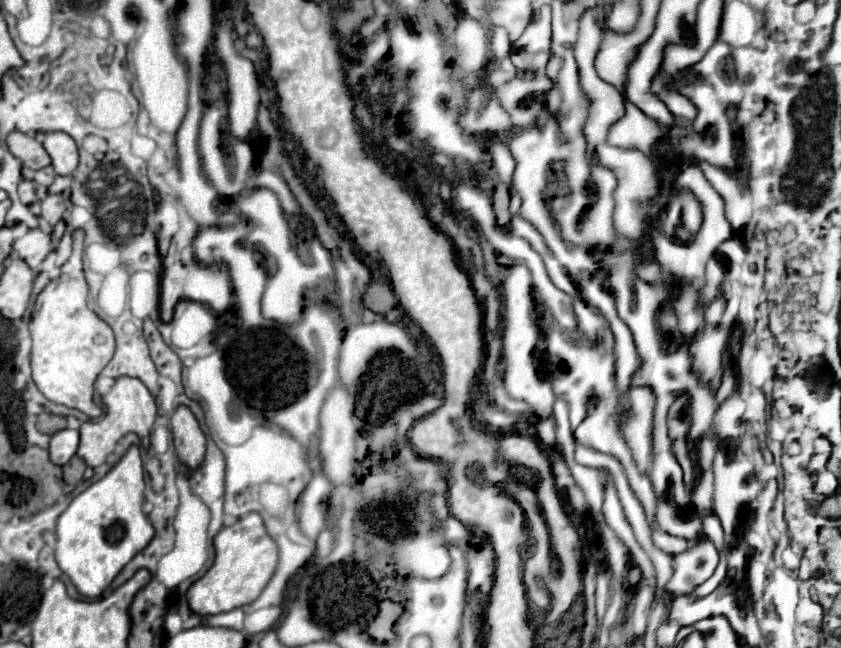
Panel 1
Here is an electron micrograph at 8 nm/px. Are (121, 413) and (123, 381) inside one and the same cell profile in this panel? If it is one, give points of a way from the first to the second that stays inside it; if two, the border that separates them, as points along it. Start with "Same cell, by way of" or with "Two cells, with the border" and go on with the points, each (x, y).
Same cell, by way of (122, 398)

